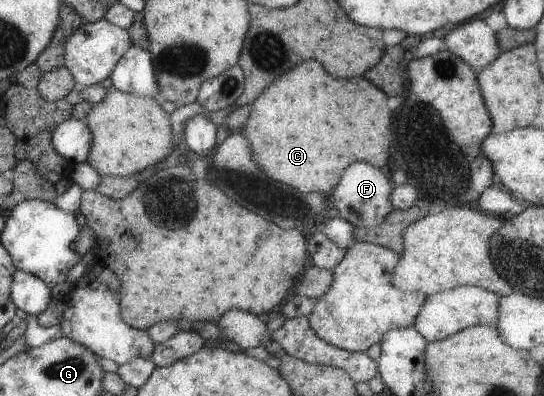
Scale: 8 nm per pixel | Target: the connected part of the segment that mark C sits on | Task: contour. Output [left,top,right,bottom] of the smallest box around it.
[241,60,391,194]

